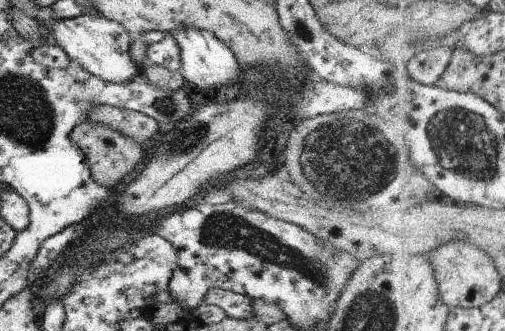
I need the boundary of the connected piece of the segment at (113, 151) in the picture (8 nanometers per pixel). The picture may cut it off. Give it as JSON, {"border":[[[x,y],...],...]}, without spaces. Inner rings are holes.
{"border":[[[85,120],[73,127],[68,138],[83,152],[84,159],[88,163],[91,179],[97,185],[103,186],[109,191],[113,191],[116,183],[133,169],[135,163],[141,159],[144,153],[139,144],[129,137],[121,135],[107,126]]]}

